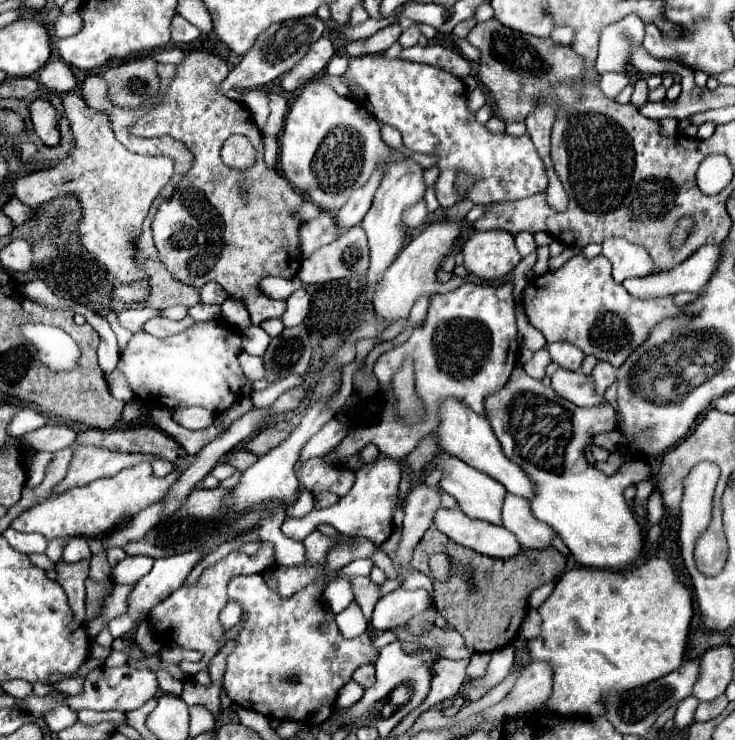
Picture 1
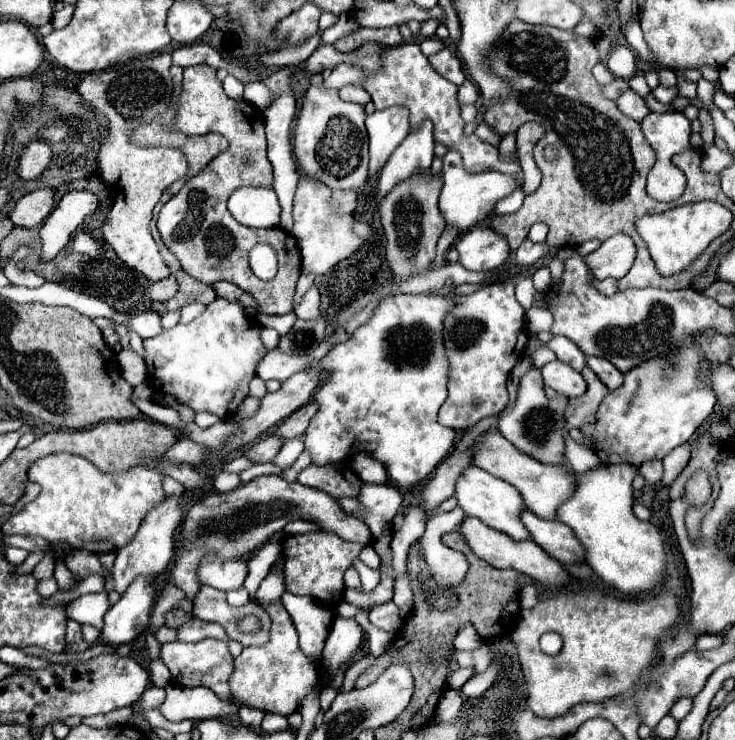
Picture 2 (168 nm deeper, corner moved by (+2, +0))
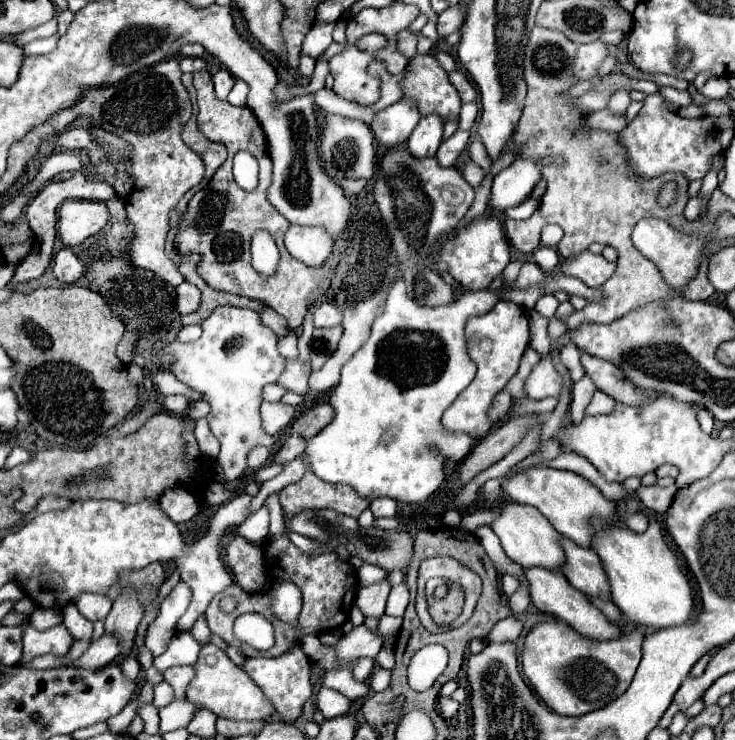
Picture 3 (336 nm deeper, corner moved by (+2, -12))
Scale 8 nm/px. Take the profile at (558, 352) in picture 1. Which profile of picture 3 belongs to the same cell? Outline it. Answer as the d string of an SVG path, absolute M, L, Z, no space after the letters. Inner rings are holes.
M570 342L560 350L560 362L564 364L564 368L570 374L572 382L578 382L584 376L584 368L580 364L580 350Z

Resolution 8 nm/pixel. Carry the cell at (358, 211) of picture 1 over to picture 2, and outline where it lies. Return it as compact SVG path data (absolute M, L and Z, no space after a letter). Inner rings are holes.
M392 106L386 110L376 110L366 118L366 128L370 136L370 172L368 182L362 190L372 190L374 176L380 174L390 154L408 136L408 112L402 106Z

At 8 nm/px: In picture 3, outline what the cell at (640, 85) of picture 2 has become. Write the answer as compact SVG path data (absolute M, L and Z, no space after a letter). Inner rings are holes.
M616 92L616 94L610 96L606 108L608 108L612 114L620 114L620 112L626 112L628 106L630 106L630 94L628 94L628 92Z

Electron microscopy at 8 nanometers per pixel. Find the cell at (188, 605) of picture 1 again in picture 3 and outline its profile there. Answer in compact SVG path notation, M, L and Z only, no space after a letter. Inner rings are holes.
M202 650L196 662L196 678L188 684L188 700L212 710L218 718L230 720L268 720L274 714L274 706L268 702L264 692L254 684L254 680L220 650Z

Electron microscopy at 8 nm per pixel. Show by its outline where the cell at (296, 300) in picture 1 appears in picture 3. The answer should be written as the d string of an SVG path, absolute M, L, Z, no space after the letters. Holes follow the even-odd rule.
M320 302L314 308L314 324L316 328L330 328L342 322L342 310L330 302Z

